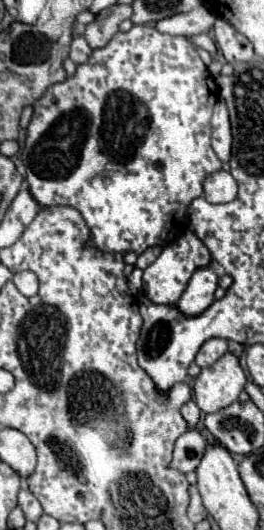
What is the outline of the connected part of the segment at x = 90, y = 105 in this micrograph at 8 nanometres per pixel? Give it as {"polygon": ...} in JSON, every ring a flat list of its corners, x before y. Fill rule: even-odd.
{"polygon":[[134,25,130,31,122,33,118,31,106,47,94,49,90,59,82,65,78,65,74,77,66,77,62,83,54,83,42,99,34,103,34,115,28,125,28,137,24,143,24,153,22,153,22,163,26,165,26,181,30,185,30,193,40,205,70,205,80,211,84,217,86,225,90,227,90,239,86,247,94,247,98,251,110,251,110,253,142,253,148,247,154,245,168,245,178,237,176,227,182,229,182,221,190,201,202,195,202,181,206,175,222,169,222,161,214,155,210,147,210,115,214,109,214,103,218,99,218,87,196,53,196,47,188,43,186,37,172,37,156,31,152,25]]}

